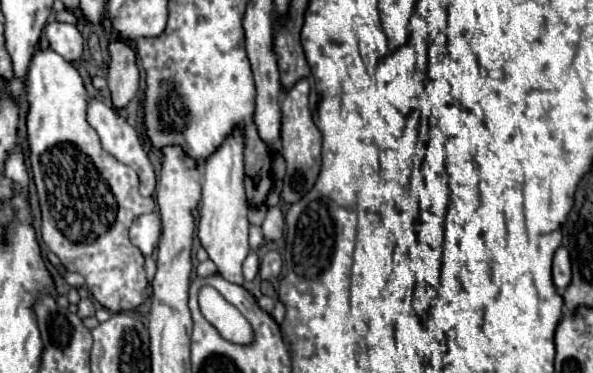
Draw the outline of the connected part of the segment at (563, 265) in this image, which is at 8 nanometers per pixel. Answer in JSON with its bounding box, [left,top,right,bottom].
[553,247,571,291]

